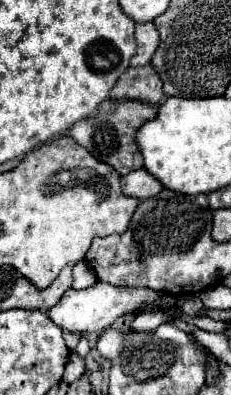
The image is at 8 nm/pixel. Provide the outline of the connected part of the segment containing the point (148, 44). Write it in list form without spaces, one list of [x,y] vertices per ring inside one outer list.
[[[151,21],[143,25],[135,25],[135,37],[137,37],[137,53],[131,59],[131,65],[147,65],[151,61],[151,55],[155,53],[159,45],[159,33],[155,31],[155,25]]]

